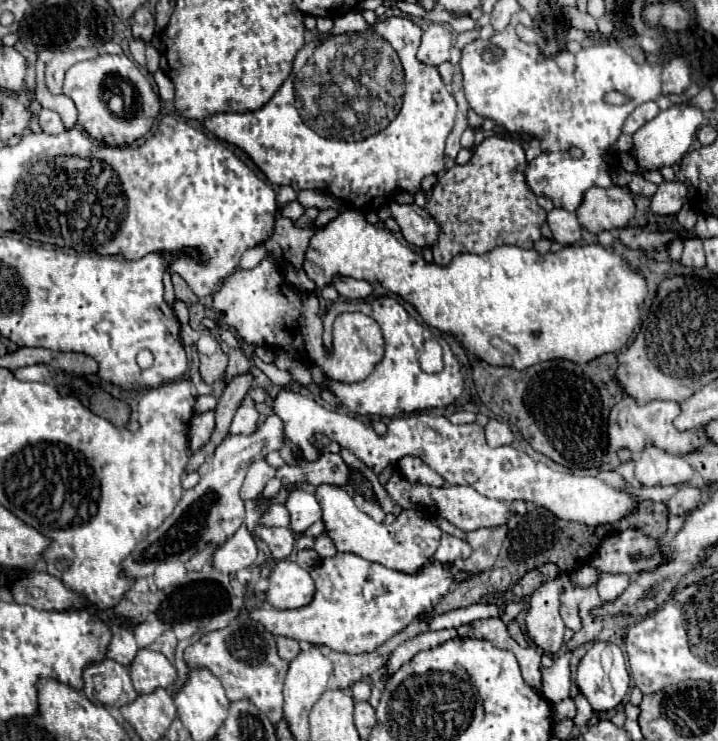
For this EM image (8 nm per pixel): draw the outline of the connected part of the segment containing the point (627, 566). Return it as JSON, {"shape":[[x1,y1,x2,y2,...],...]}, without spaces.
{"shape":[[623,530,603,538,599,552,589,560,595,570,609,574,641,574,643,570,655,570,663,562,659,554,659,540,647,538,641,530]]}

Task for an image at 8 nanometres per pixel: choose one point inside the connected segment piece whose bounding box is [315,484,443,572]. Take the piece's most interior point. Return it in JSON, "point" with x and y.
{"point":[407,544]}

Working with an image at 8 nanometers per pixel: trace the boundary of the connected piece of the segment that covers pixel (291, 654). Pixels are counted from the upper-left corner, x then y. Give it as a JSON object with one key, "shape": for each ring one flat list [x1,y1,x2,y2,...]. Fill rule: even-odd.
{"shape":[[277,636,277,650,279,650,279,656,283,660,293,660,299,652,301,652,301,646,297,640,291,640,291,638,283,638,283,636]]}

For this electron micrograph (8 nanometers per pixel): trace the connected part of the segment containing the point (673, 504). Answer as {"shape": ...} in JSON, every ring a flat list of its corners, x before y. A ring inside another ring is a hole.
{"shape":[[683,486,677,490,677,494,671,496,671,500,667,502,669,514,673,516,685,516,691,510,695,510,701,504,701,492,693,486]]}

